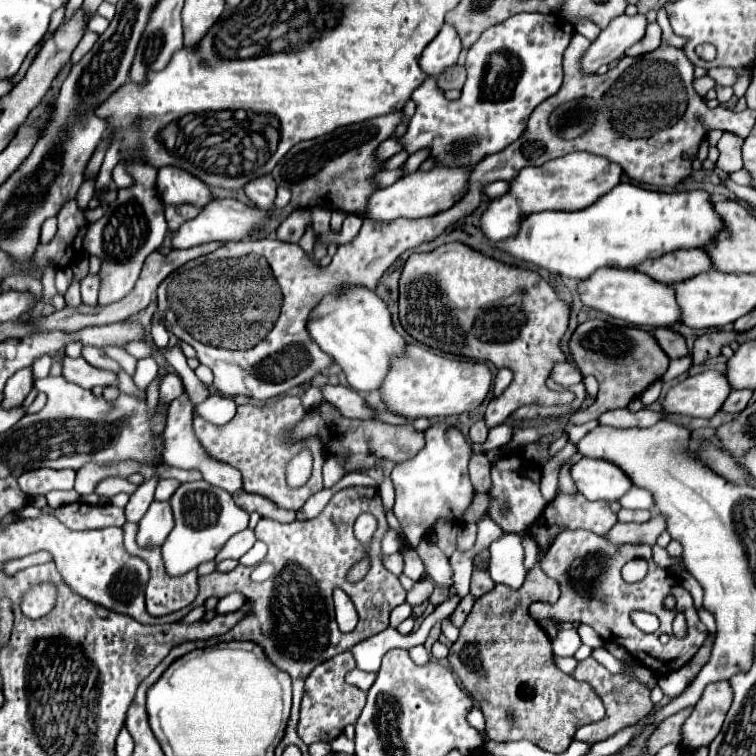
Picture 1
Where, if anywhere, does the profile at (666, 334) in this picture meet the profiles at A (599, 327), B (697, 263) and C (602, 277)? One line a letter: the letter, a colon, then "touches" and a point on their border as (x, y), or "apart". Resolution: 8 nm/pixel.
A: touches (659, 344)
B: apart
C: touches (661, 326)

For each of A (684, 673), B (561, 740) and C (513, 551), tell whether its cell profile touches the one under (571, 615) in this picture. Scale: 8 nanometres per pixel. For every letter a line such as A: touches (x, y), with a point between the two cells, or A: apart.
A: touches (688, 661)
B: touches (545, 601)
C: apart

